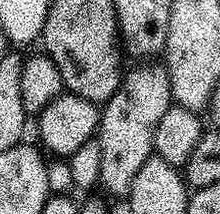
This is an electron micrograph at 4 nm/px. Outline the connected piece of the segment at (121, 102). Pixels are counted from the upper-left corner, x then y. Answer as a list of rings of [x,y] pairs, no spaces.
[[[139,65],[136,71],[129,70],[122,76],[120,85],[116,92],[102,104],[99,113],[99,130],[97,138],[101,145],[101,177],[99,178],[99,187],[107,190],[108,196],[119,195],[126,196],[133,185],[133,177],[137,177],[137,172],[145,161],[153,157],[155,150],[155,134],[157,133],[157,124],[161,122],[161,117],[165,117],[167,110],[173,105],[171,98],[171,82],[167,76],[166,66],[147,67],[151,65]]]

